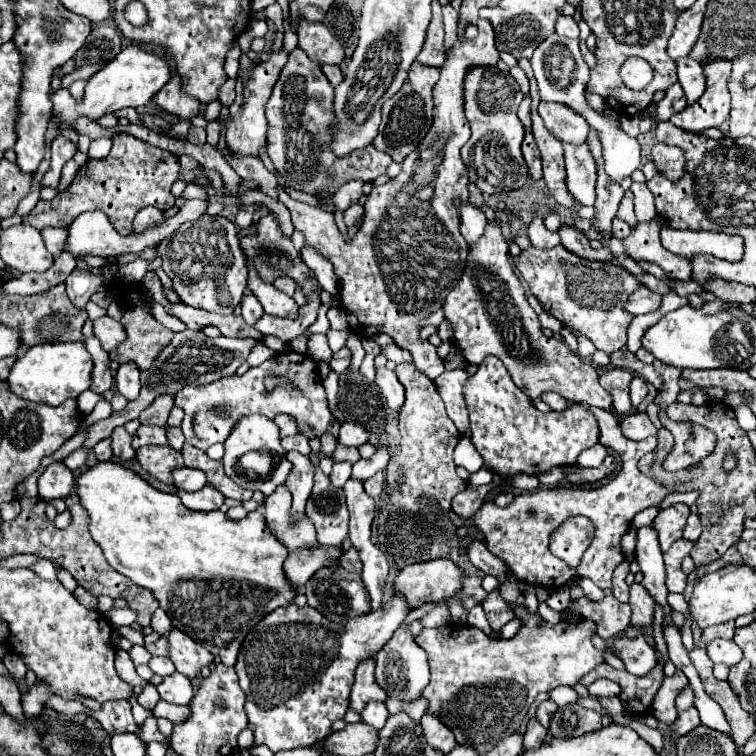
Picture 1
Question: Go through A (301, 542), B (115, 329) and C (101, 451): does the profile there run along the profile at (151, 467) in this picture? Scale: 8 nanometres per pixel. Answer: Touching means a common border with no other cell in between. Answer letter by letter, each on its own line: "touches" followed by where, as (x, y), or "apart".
A: apart
B: apart
C: apart

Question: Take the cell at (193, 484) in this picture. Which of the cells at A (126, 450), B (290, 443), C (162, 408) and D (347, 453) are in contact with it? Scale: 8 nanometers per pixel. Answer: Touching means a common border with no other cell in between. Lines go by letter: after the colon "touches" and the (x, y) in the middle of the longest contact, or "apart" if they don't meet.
A: apart
B: apart
C: apart
D: apart

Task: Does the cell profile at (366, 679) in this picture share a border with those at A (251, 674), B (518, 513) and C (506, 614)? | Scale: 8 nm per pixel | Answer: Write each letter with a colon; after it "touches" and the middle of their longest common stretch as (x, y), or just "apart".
A: touches (353, 678)
B: apart
C: apart

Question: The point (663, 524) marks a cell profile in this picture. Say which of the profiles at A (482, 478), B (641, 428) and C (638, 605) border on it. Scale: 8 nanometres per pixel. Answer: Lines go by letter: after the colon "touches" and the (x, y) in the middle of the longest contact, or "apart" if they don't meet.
A: apart
B: apart
C: apart

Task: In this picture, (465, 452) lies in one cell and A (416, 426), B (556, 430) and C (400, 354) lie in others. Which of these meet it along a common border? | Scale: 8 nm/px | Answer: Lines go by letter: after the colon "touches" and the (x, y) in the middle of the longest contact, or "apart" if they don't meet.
A: touches (453, 451)
B: touches (476, 449)
C: apart

